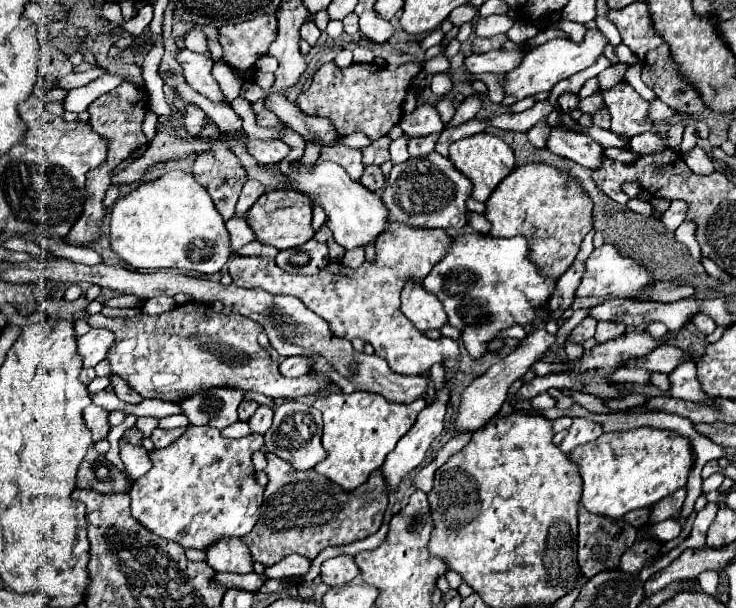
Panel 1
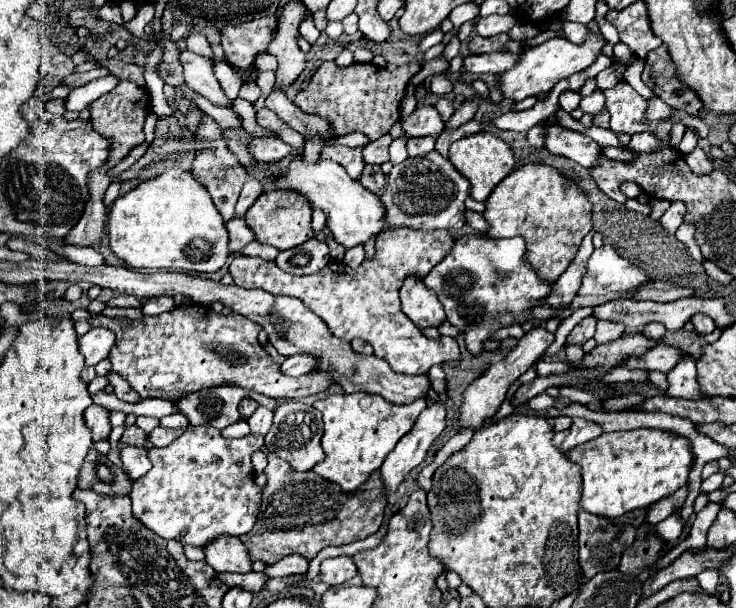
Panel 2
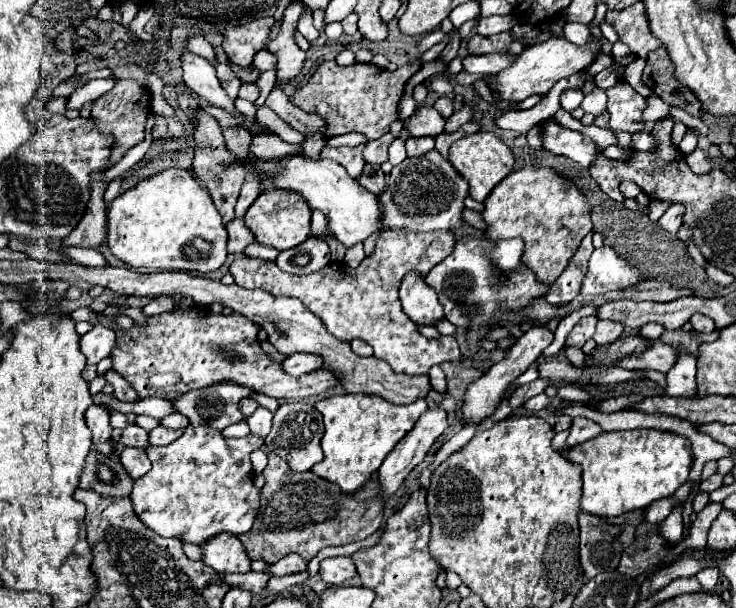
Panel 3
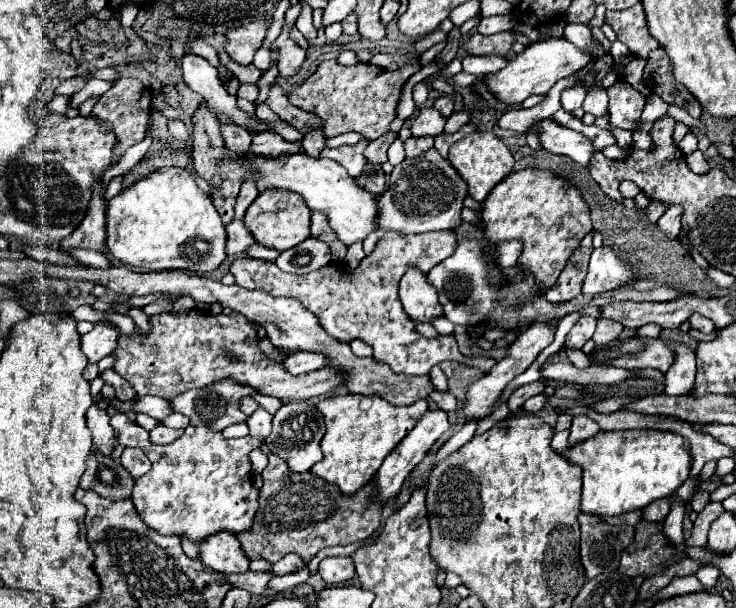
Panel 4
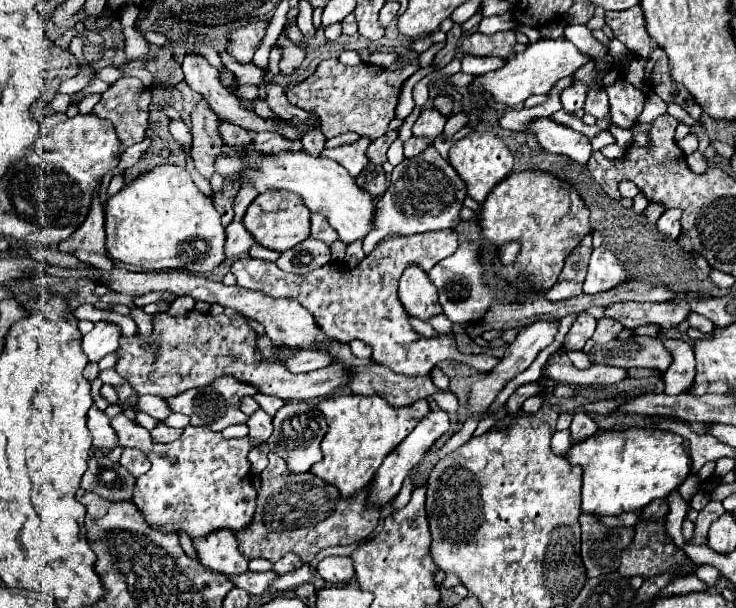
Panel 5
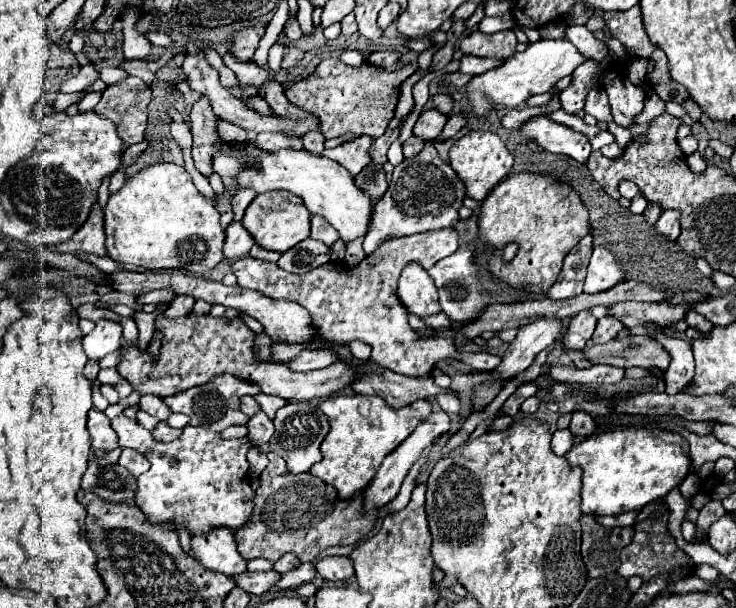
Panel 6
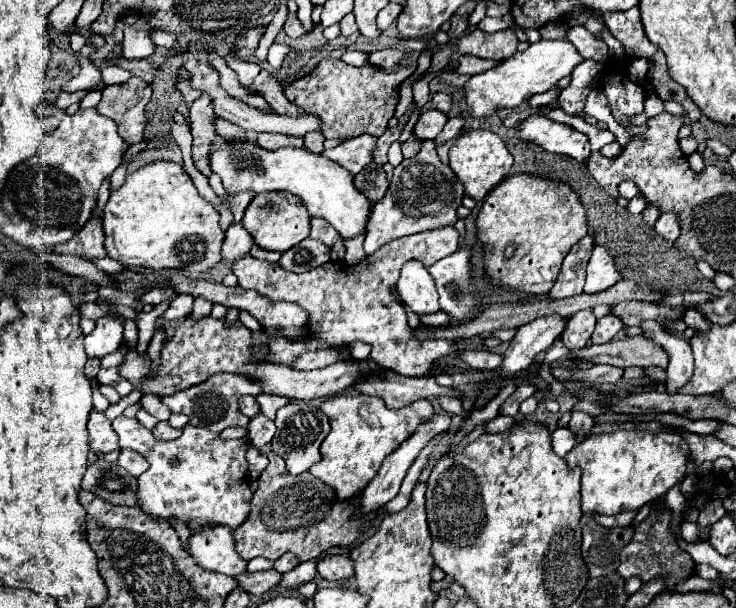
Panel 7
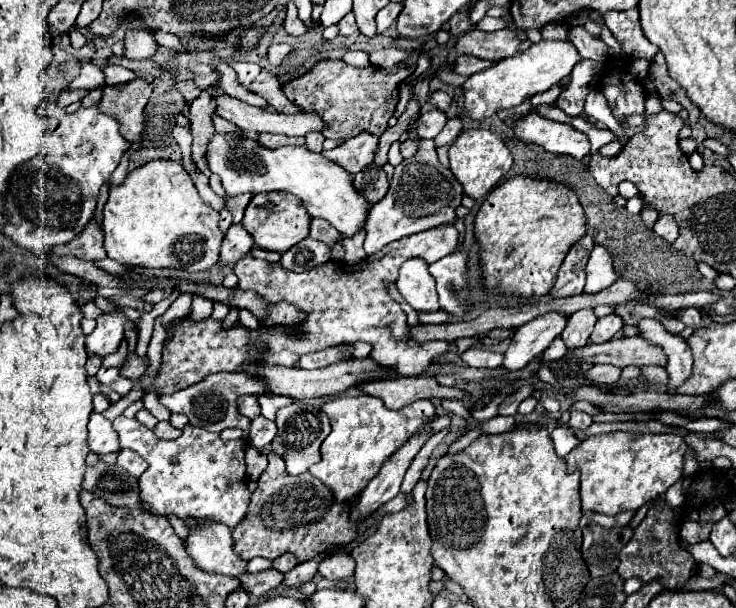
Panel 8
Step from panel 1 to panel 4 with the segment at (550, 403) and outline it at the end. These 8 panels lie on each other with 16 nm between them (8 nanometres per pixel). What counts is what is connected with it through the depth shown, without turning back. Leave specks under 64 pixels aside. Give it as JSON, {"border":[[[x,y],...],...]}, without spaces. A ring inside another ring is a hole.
{"border":[[[538,394],[538,396],[534,396],[534,398],[528,398],[528,400],[526,400],[524,410],[526,410],[526,412],[538,412],[538,410],[542,410],[548,402],[550,402],[550,400],[548,400],[548,396],[546,396],[546,394]]]}

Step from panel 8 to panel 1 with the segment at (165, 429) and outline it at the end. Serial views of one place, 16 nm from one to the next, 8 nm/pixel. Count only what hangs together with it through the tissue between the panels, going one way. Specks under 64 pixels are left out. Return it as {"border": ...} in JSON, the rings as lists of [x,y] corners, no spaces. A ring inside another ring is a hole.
{"border":[[[156,428],[152,432],[152,442],[154,442],[156,448],[164,448],[164,446],[172,444],[174,440],[178,440],[184,432],[186,432],[186,428],[174,428],[174,430],[160,430],[160,428]]]}

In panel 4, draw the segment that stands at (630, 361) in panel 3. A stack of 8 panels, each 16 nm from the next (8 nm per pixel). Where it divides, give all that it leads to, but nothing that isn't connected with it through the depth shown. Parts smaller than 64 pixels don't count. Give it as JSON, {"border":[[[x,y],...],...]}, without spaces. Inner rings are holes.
{"border":[[[642,338],[646,348],[644,352],[634,352],[634,354],[624,354],[620,358],[615,358],[610,362],[610,365],[628,368],[654,368],[660,372],[668,372],[668,368],[674,364],[674,352],[658,338]]]}

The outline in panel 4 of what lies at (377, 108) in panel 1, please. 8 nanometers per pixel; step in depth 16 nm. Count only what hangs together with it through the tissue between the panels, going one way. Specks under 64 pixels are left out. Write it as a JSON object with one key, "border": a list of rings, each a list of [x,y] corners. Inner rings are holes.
{"border":[[[324,60],[308,78],[308,82],[290,94],[290,102],[306,112],[318,114],[324,120],[324,132],[328,132],[328,138],[346,132],[360,132],[362,136],[374,140],[388,132],[390,122],[396,118],[396,106],[402,88],[406,80],[418,70],[420,62],[404,64],[392,72],[374,64],[342,66],[336,60]]]}

